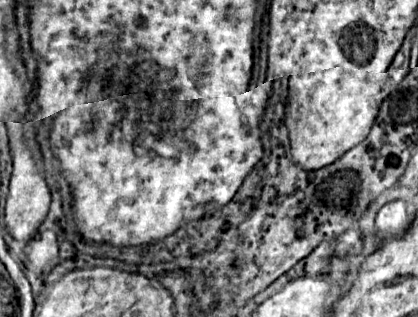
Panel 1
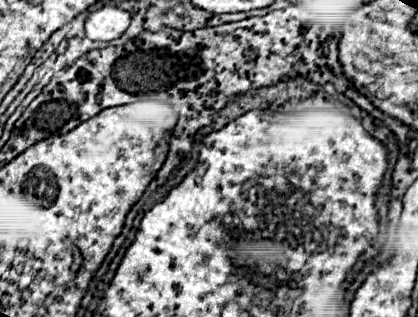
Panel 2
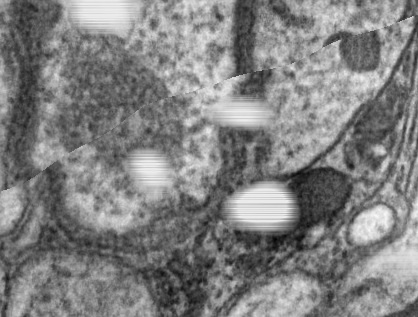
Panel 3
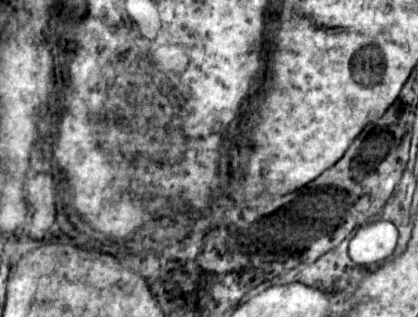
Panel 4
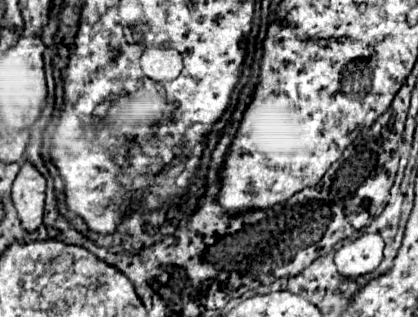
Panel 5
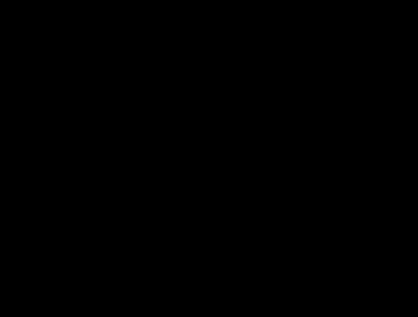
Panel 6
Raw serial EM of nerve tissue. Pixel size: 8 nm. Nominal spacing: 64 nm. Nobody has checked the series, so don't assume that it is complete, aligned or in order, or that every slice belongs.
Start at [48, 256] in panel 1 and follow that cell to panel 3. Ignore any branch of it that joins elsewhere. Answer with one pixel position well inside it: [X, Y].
[33, 228]

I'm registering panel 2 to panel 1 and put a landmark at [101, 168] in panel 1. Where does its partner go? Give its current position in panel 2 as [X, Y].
[347, 197]

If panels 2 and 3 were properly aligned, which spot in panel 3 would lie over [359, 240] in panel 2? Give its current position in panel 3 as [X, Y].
[33, 141]

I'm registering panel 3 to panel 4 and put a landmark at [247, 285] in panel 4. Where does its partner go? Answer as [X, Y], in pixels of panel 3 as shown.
[247, 273]

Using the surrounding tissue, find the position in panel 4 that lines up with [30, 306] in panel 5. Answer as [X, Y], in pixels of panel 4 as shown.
[45, 303]

